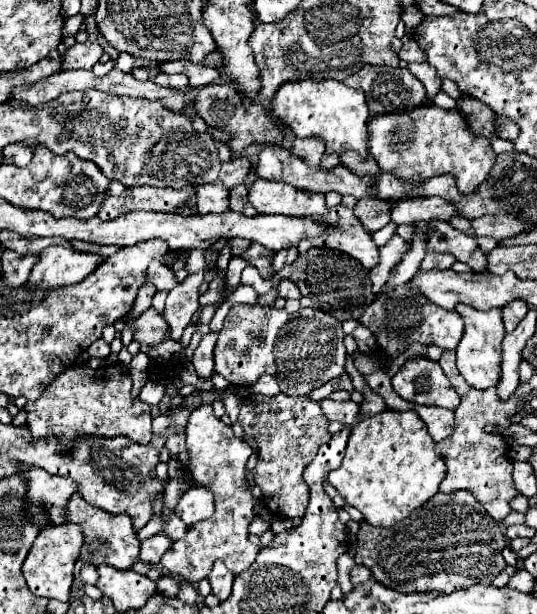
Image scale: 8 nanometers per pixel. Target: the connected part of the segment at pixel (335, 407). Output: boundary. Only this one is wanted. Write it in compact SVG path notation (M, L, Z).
M327 398L327 400L321 400L321 408L323 408L323 414L327 416L329 422L337 420L343 426L351 426L357 420L357 412L359 412L359 406L353 400L335 402L335 400Z

